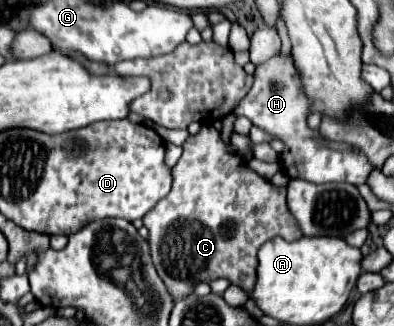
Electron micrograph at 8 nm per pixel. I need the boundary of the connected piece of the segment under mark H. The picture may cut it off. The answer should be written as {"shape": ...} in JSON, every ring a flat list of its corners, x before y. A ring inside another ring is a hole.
{"shape":[[277,53,269,61,257,65,255,69,255,81,249,93,239,101,233,115,247,117,255,127,267,131,269,135,275,135,279,141,285,143,283,161,283,173,289,175,289,179,305,179,311,183,349,183,349,185,365,185,369,173,373,171,373,165,369,163,367,155,353,147,349,151,337,151,331,149,327,143,319,143,323,135,319,129,311,129,307,125,307,117,311,113,311,99,307,97,299,71,291,59,291,55,283,57,283,53]]}

